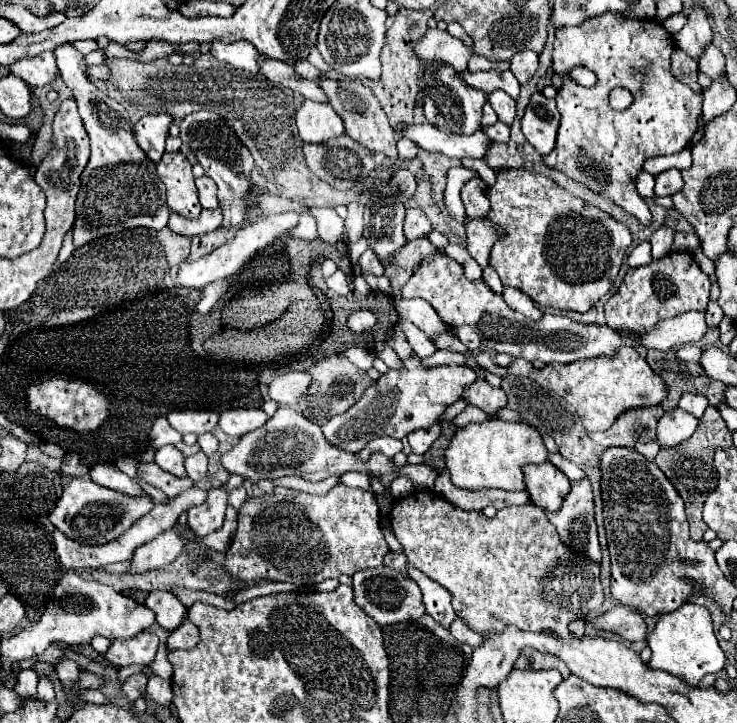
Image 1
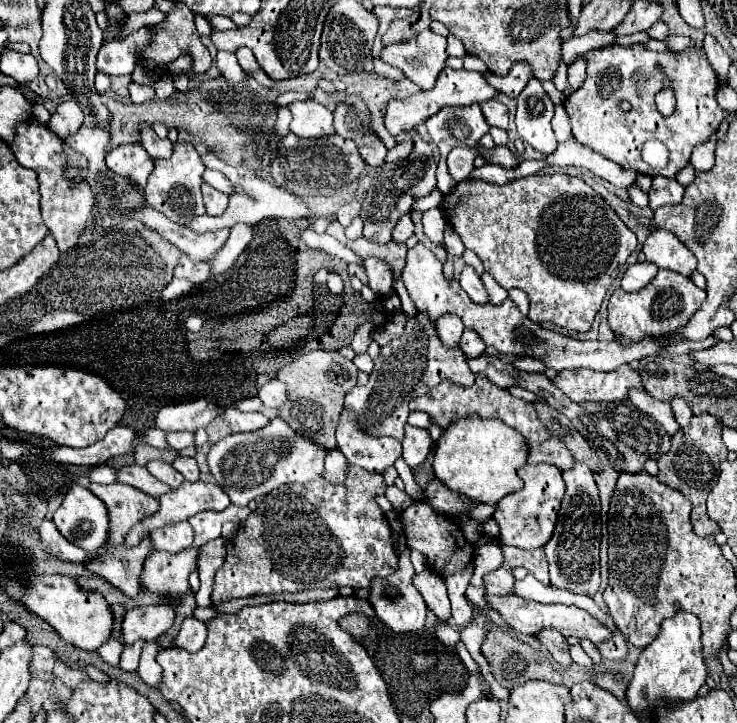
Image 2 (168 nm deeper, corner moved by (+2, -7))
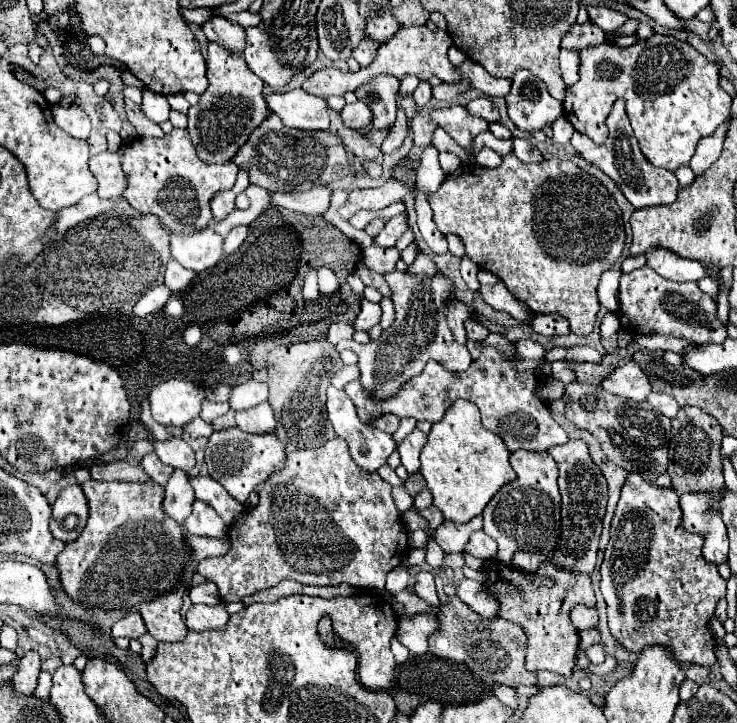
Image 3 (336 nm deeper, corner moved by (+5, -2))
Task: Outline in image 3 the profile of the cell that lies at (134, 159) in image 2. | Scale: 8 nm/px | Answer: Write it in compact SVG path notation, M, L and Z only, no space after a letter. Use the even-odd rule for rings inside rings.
M105 150L105 152L101 152L101 154L97 154L89 160L89 168L99 180L97 194L101 198L123 196L123 192L127 188L125 186L127 184L127 174L123 172L121 160L123 160L123 150L117 150L117 152Z

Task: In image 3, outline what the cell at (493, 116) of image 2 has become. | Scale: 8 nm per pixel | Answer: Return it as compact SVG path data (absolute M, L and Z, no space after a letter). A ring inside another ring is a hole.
M475 98L467 106L469 106L469 112L473 116L479 116L487 122L499 122L499 110L489 98Z

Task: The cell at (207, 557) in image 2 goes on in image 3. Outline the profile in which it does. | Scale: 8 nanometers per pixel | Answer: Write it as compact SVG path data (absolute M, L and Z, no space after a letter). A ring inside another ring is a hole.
M209 580L205 584L193 586L189 590L189 598L193 604L205 604L205 606L217 606L219 604L219 592L217 586Z

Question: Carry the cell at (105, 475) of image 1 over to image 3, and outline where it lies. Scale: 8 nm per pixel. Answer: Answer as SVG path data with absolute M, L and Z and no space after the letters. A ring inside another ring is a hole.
M87 480L81 488L89 500L89 520L85 532L81 532L75 542L69 542L55 560L65 592L85 606L113 610L139 608L141 602L151 600L157 592L165 592L165 588L171 588L179 580L179 572L185 566L185 548L181 548L181 536L185 534L179 524L173 524L173 520L161 512L163 486L153 480L145 484Z

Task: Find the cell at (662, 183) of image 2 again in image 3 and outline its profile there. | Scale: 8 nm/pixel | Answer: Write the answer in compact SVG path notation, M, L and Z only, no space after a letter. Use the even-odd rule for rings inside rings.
M617 100L613 104L613 110L607 118L607 128L609 128L609 138L605 144L593 144L589 138L581 136L579 132L573 134L571 144L573 148L589 162L595 162L609 178L615 180L615 184L621 188L625 198L635 206L635 208L649 208L649 206L659 206L659 204L673 204L677 200L677 178L673 172L665 172L663 168L653 168L645 156L639 150L639 144L635 140L635 134L631 130L629 118L625 114L625 100Z

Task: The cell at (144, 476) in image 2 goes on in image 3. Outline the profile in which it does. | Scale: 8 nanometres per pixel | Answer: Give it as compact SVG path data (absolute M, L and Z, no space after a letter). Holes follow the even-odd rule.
M127 460L91 466L91 478L97 480L119 480L119 482L147 482L151 480L141 466L133 466Z

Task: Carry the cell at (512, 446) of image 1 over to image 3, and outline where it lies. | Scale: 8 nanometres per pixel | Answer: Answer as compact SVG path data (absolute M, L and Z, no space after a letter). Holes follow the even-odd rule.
M457 400L445 416L433 424L427 444L421 450L421 474L433 494L433 506L443 512L445 520L455 524L471 522L483 512L491 496L497 494L501 486L517 478L509 456L511 452L505 442L483 428L479 408L469 400Z

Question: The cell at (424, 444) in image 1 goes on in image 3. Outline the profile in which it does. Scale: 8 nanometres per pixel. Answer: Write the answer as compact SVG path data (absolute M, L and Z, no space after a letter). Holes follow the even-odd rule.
M415 428L415 430L413 430L411 434L407 434L407 436L403 438L403 442L399 444L397 450L399 450L399 454L401 454L401 464L407 468L409 474L413 474L413 472L419 470L419 454L421 454L425 442L427 442L427 436L425 436L421 430Z

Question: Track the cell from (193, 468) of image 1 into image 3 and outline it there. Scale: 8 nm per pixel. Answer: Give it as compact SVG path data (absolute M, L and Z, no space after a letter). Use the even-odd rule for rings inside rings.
M173 438L165 442L155 444L155 454L161 462L181 468L183 472L191 472L195 466L195 452L189 448L189 444L183 438Z

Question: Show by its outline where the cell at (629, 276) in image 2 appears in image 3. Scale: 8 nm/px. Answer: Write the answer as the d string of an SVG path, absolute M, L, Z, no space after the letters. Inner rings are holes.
M611 268L609 272L603 272L601 276L601 282L599 282L599 288L597 288L597 294L599 294L599 304L611 312L617 312L617 301L619 280L621 280L623 272L617 270L617 268Z

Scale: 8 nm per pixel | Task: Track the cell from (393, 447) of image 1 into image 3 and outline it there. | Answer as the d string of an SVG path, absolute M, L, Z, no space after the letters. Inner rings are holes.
M335 386L327 388L327 412L329 412L329 420L333 424L333 430L337 432L339 438L343 438L347 442L353 460L363 470L367 470L367 472L379 470L379 466L383 466L387 462L387 458L393 454L393 450L397 448L395 440L391 438L391 434L385 434L385 432L381 432L381 430L365 424L363 420L359 420L355 404L351 402L351 398L343 390L337 390Z

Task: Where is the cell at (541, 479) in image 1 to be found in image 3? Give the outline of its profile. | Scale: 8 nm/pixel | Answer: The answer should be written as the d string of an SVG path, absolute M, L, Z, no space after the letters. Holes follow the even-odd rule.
M517 450L511 454L511 466L517 472L517 480L505 484L483 512L483 530L499 544L499 554L509 558L509 564L515 550L549 554L555 548L561 522L561 496L557 488L559 468L555 460L547 452Z

